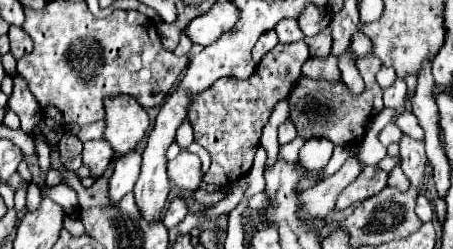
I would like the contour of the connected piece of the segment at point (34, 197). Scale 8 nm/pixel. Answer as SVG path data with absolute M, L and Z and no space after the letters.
M30 185L28 197L26 197L26 211L36 211L40 207L40 201L42 201L42 197L40 197L38 185Z

